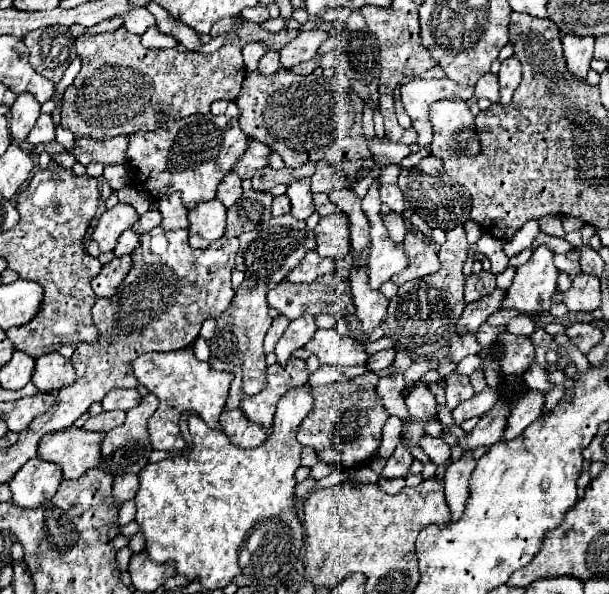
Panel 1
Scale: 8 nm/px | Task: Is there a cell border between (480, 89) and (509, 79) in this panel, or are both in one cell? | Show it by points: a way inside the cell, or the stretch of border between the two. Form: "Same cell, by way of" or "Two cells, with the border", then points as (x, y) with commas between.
Two cells, with the border (497, 74), (500, 93), (500, 99), (498, 100), (497, 104)

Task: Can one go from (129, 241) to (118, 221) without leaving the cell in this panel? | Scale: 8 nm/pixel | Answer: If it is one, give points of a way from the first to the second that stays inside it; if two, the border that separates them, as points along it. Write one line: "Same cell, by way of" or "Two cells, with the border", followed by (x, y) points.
Two cells, with the border (113, 251), (116, 247), (117, 241), (119, 240), (120, 234), (122, 234), (122, 232), (125, 232), (126, 230), (132, 229)

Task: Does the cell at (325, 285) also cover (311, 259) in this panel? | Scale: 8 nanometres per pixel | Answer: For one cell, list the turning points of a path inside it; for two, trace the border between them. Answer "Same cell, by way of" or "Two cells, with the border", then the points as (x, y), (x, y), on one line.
Two cells, with the border (286, 279), (293, 283), (310, 283), (314, 282), (314, 280), (317, 280), (320, 276), (325, 276), (326, 274), (332, 272), (338, 272)

